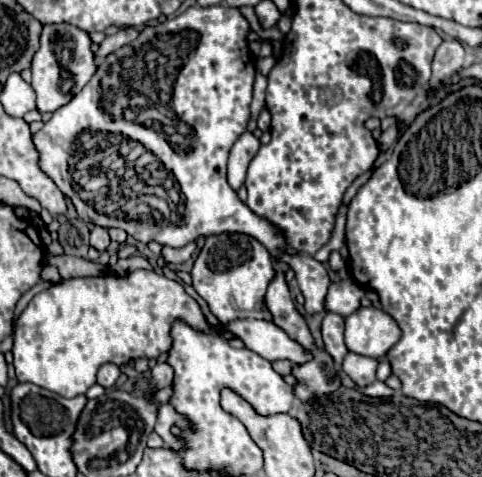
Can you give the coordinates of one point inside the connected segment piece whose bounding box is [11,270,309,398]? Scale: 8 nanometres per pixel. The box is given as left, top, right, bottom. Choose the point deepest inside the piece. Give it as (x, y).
(65, 333)

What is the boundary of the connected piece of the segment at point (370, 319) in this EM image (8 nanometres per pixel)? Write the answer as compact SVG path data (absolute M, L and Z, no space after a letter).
M359 308L345 318L345 344L355 354L383 358L399 338L397 322L379 308Z

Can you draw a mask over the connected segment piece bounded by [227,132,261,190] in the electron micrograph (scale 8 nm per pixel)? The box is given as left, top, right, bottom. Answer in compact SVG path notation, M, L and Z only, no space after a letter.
M243 132L237 142L233 144L229 152L229 166L227 166L227 180L233 190L239 190L241 184L245 182L247 166L253 160L253 156L259 150L259 140L251 132Z

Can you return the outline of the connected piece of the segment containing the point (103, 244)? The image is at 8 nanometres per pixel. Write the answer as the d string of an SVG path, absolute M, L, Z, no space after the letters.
M95 226L93 230L91 230L91 246L93 248L97 248L99 252L105 252L105 248L109 246L109 232L107 232L107 228L101 228L101 226Z

